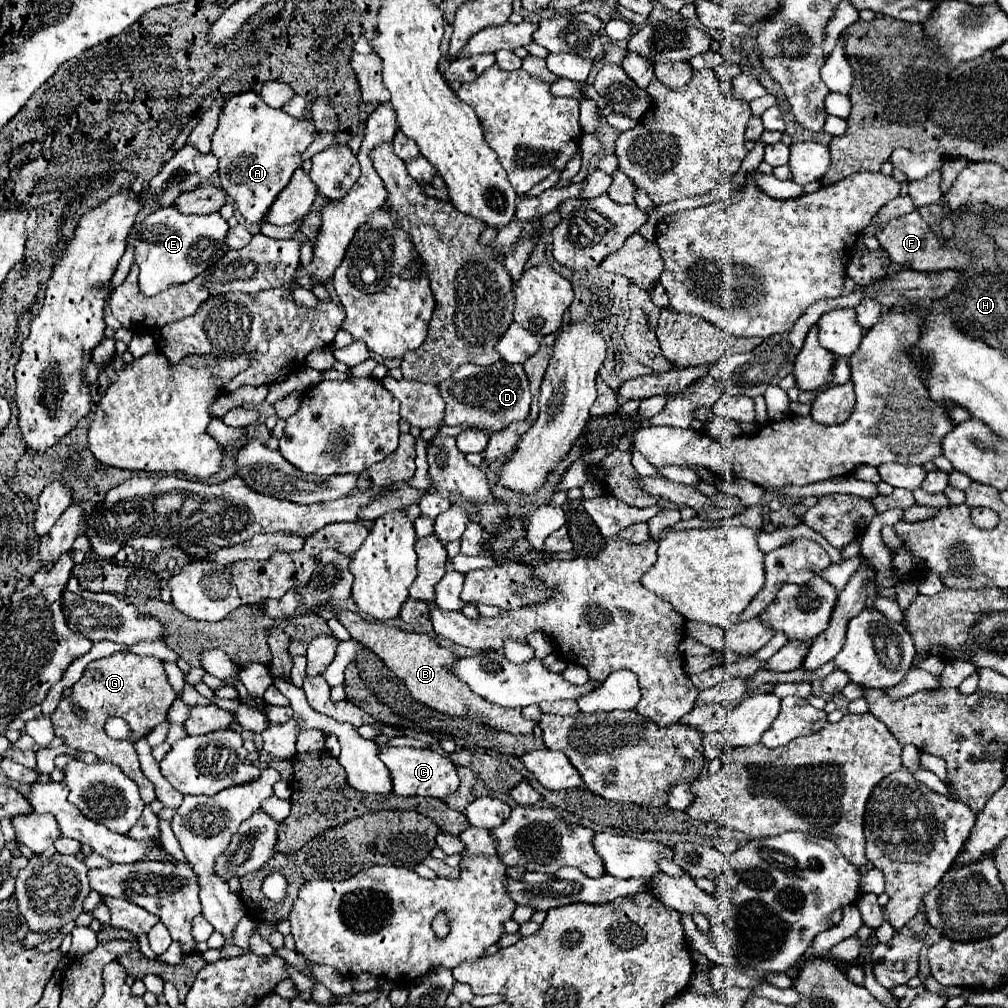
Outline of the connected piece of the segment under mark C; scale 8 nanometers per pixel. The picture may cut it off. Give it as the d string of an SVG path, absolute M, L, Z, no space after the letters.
M385 748L379 758L383 760L383 764L391 770L393 776L393 792L397 796L429 796L429 798L447 798L451 796L457 788L459 788L459 778L457 778L457 770L455 764L441 756L435 750L429 748Z

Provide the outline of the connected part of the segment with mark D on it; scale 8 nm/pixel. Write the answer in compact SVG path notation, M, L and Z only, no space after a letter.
M503 360L491 366L463 364L453 372L451 378L443 380L443 384L437 384L437 388L445 400L443 424L447 426L481 424L487 432L497 432L507 424L525 420L529 416L531 392L521 364L507 364Z

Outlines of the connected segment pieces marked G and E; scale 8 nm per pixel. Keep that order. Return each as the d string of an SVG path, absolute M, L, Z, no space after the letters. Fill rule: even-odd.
M123 652L123 654L113 654L109 658L99 658L91 662L85 668L79 682L75 682L71 696L61 698L59 706L51 714L51 722L55 728L55 736L63 738L69 748L91 752L103 762L117 764L139 786L141 800L145 804L151 804L155 800L155 790L153 790L153 784L143 776L139 768L135 742L147 736L157 724L165 720L165 714L175 698L177 694L171 688L159 658ZM77 708L85 712L83 718L75 716ZM109 716L123 718L131 728L131 738L111 740L103 730L103 724Z
M175 206L159 208L137 218L131 234L131 246L135 248L135 264L139 266L139 290L145 296L155 296L173 284L193 280L227 252L227 230L229 226L219 214L185 216Z

